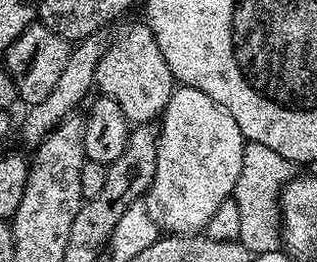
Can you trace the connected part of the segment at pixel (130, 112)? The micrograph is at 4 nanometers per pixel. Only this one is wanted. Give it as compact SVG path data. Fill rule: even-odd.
M140 24L129 27L120 38L116 37L105 56L101 56L95 73L95 86L102 97L112 98L117 100L117 104L121 104L121 112L125 112L128 123L151 124L166 110L171 99L171 91L176 89L177 83L169 72L169 64L165 64L165 56L161 56L161 48L157 48L157 40L151 27Z

